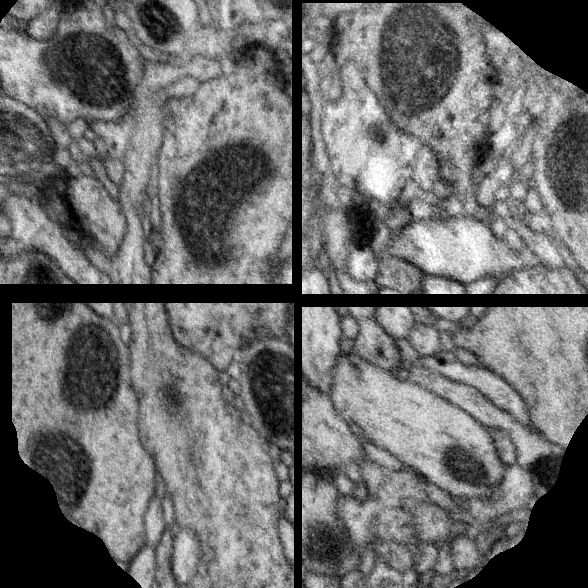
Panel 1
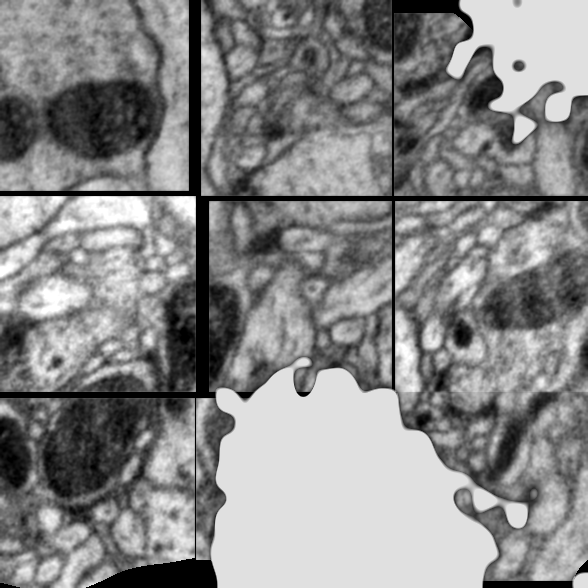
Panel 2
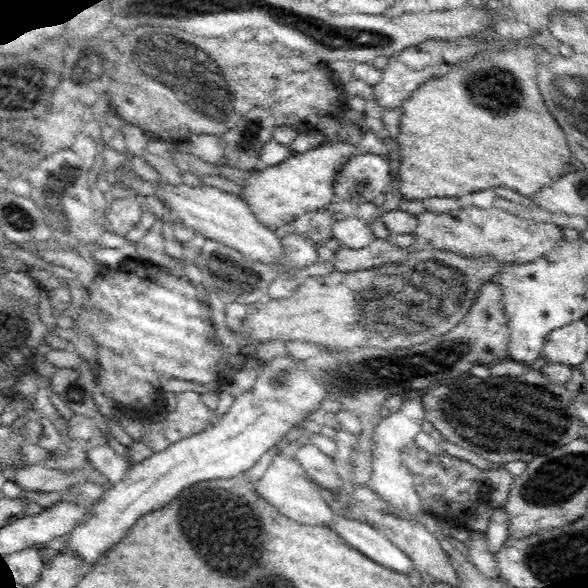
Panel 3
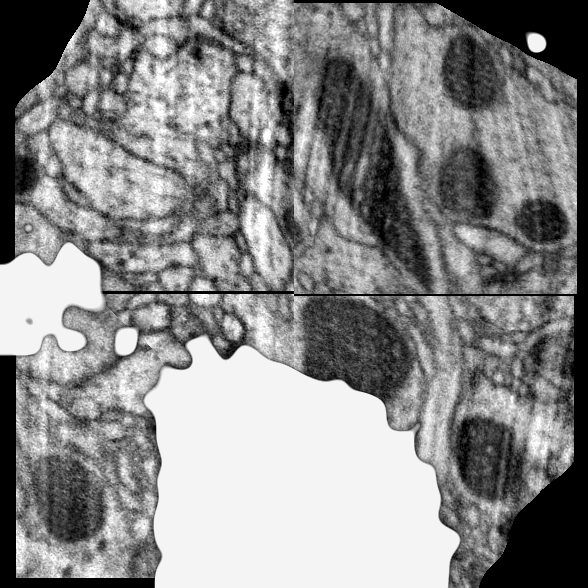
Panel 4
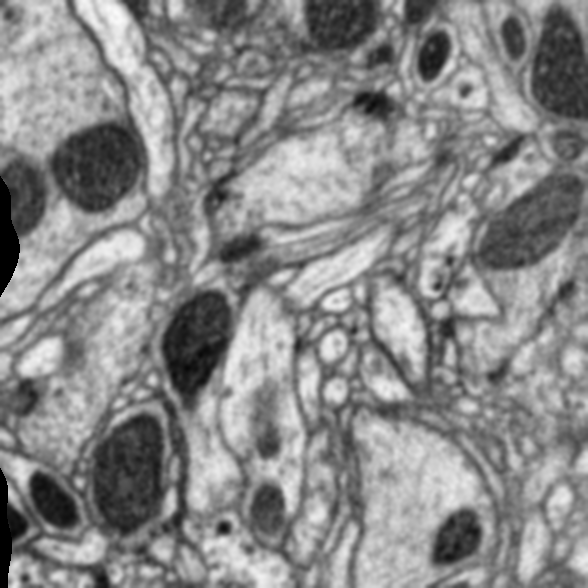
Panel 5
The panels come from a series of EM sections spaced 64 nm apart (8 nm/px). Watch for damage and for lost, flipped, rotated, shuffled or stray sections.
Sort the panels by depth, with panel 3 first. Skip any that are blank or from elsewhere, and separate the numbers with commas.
3, 2, 5, 1, 4

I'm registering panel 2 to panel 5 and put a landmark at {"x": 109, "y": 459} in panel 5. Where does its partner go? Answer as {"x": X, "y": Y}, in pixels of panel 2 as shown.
{"x": 76, "y": 419}

